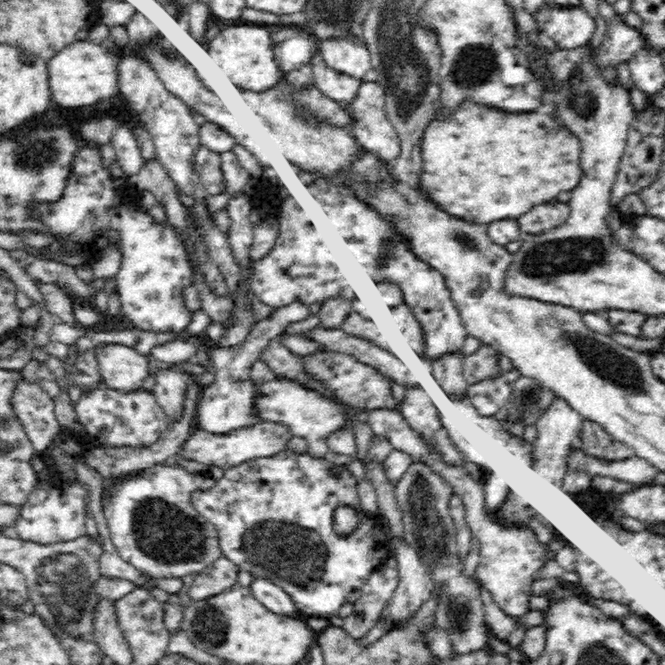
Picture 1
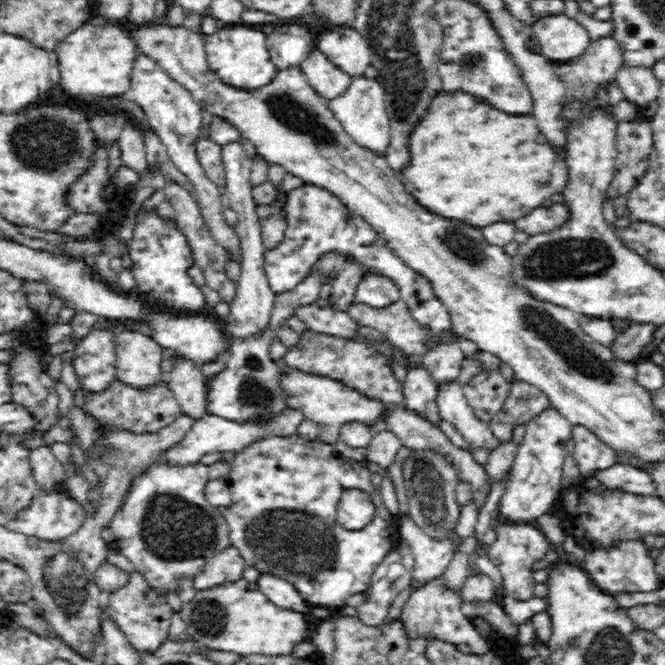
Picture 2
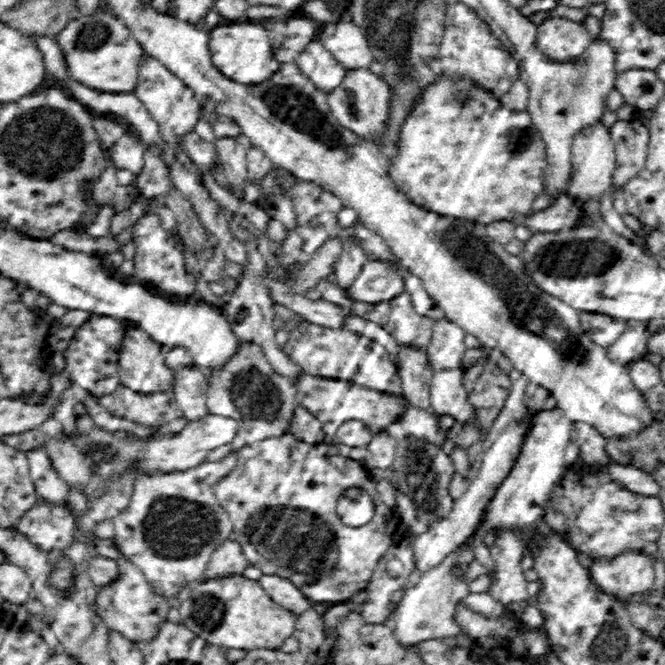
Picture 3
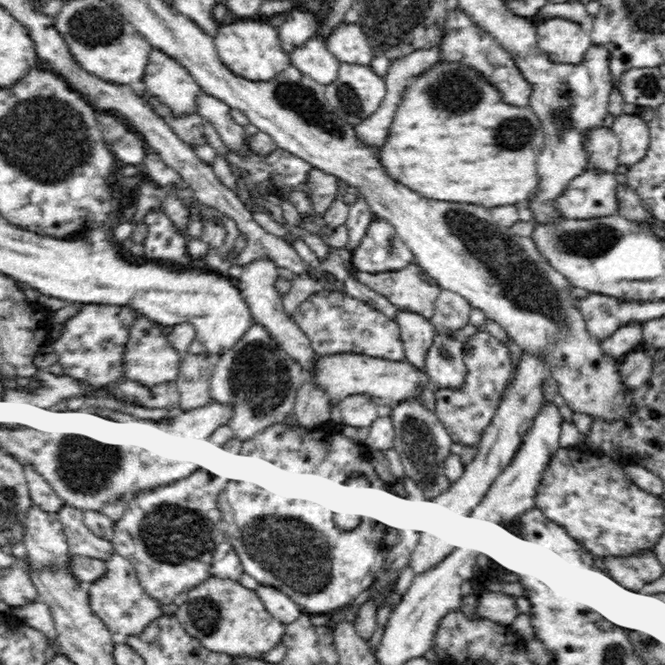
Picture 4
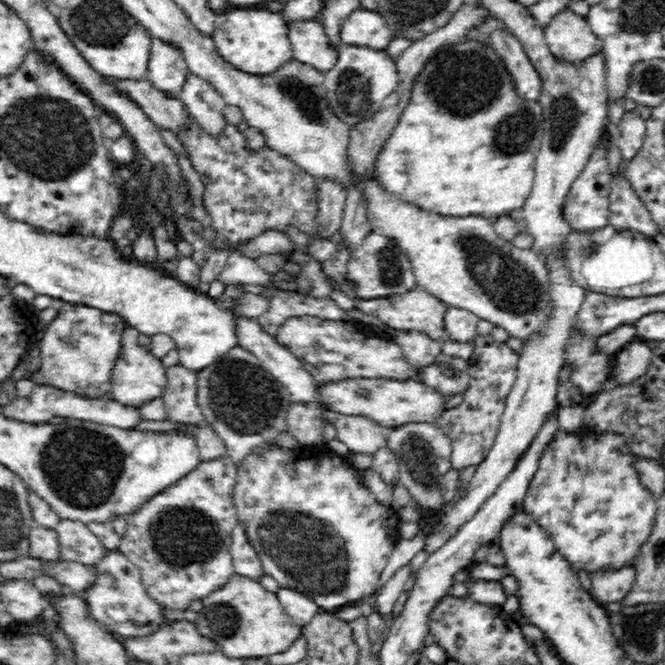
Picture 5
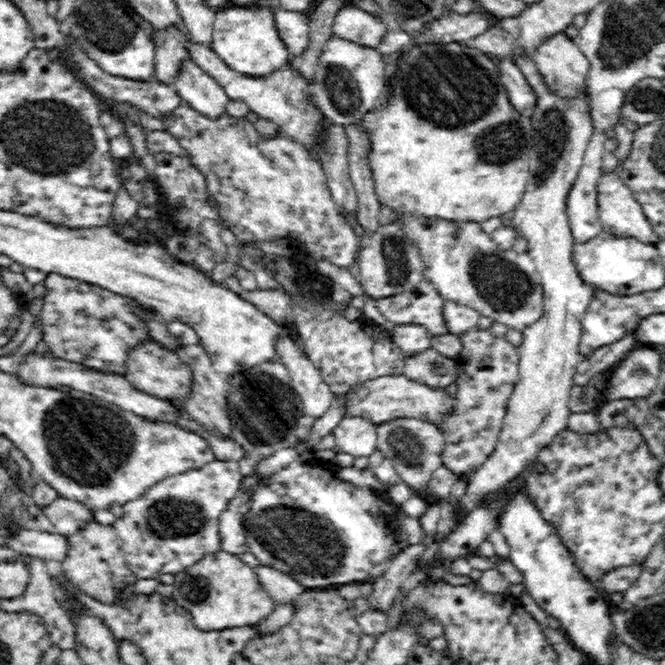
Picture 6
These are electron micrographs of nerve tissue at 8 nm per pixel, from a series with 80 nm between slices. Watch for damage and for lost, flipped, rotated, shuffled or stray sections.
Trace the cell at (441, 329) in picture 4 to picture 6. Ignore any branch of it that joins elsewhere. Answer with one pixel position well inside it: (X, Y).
(461, 318)

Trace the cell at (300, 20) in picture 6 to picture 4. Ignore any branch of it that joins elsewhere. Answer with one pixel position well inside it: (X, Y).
(313, 58)

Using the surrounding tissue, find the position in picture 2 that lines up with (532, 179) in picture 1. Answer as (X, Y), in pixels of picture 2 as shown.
(526, 185)

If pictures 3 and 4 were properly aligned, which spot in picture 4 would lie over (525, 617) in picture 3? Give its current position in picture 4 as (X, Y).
(522, 637)

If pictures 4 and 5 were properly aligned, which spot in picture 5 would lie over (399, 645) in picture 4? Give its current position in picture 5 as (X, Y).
(405, 642)

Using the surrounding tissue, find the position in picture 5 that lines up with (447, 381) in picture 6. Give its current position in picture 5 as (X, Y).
(454, 380)

